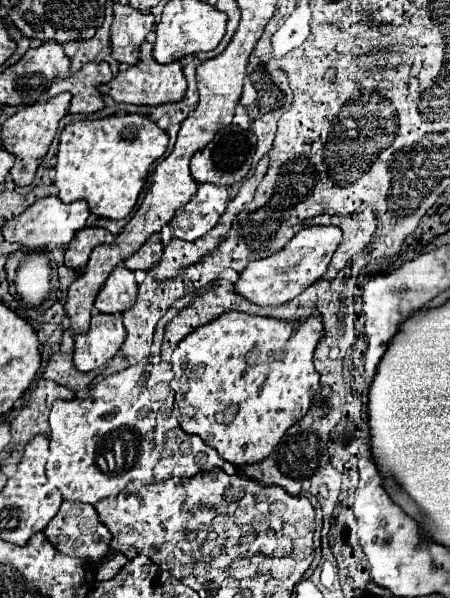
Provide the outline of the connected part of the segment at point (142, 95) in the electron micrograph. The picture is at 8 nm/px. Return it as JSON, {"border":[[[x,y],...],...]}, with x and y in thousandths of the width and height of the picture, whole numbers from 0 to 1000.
{"border":[[[336,72],[313,75],[313,99],[304,109],[287,112],[278,122],[256,125],[242,139],[220,142],[220,152],[229,159],[251,162],[260,172],[300,172],[300,176],[358,176],[358,172],[380,172],[380,169],[402,169],[411,152],[416,152],[416,135],[407,125],[407,109],[398,102],[358,109],[340,99],[336,92],[340,79]]]}

